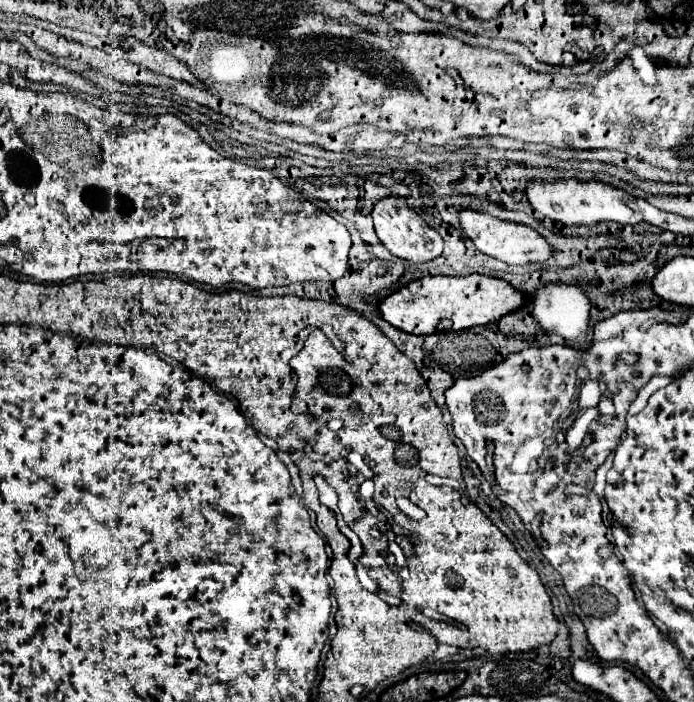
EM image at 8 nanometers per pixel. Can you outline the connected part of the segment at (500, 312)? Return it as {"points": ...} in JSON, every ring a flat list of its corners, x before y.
{"points":[[469,274,469,276,425,276,409,282,403,290,387,296,379,310,383,318,409,334,435,334,441,320,451,320,453,330,467,330,473,326,485,326,499,322,503,316,517,312,525,306,525,296,511,284,499,278]]}

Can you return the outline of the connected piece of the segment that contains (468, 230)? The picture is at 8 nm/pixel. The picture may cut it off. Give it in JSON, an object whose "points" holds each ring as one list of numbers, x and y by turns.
{"points":[[463,208,459,210,459,222,461,222,461,230,463,234,475,244,475,248,487,256,493,256,505,264,513,264,513,266,523,266,523,264,535,264,535,262,547,262,549,258,553,258,555,250,551,248,551,244,531,226,527,224,517,224,517,222,507,222,507,220,499,220,487,212,479,212,479,210,471,210,471,208]]}

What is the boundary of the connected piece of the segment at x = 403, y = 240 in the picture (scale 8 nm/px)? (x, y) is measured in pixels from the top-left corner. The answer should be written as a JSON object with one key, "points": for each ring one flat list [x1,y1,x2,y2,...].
{"points":[[387,196,379,200,373,208,373,222,381,244,397,258,409,262,427,262,441,256,443,252,443,238,433,228,429,228,425,220,415,210,411,210,401,196]]}

